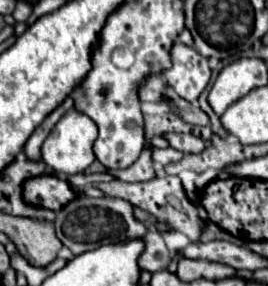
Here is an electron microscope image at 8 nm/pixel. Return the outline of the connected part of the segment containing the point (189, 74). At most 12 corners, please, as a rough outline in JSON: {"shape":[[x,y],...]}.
{"shape":[[176,43],[168,87],[196,101],[210,81],[208,59]]}

